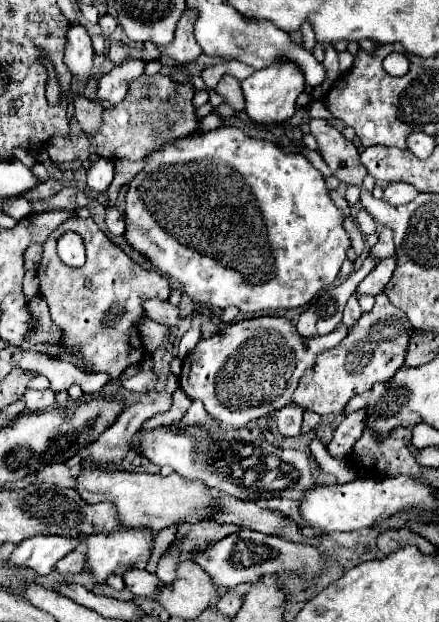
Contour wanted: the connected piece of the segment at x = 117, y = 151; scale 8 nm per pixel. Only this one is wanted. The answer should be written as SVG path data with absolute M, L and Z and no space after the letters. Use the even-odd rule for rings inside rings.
M142 75L128 85L128 95L102 115L100 131L88 139L78 151L78 137L56 137L46 145L46 153L54 163L86 161L90 153L96 153L106 159L130 159L138 161L156 151L162 143L184 139L198 129L198 119L194 115L194 87L174 83L168 75Z

